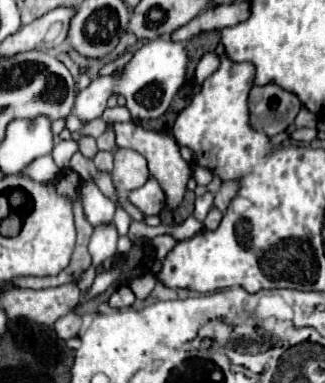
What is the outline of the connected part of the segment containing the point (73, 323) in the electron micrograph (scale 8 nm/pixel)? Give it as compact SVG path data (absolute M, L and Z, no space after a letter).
M75 311L63 315L61 319L55 321L55 331L57 331L57 335L59 335L61 339L77 337L79 329L81 329L81 317L79 317Z

